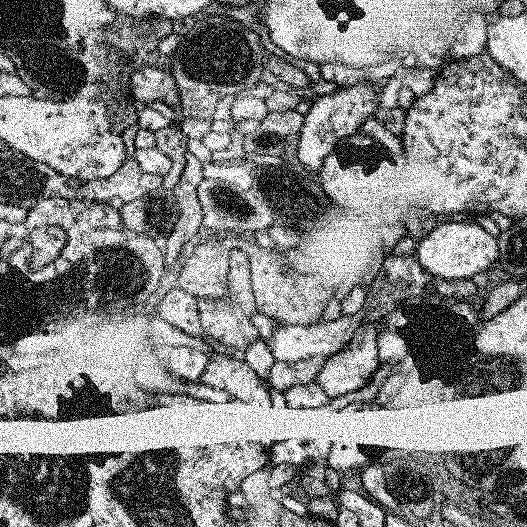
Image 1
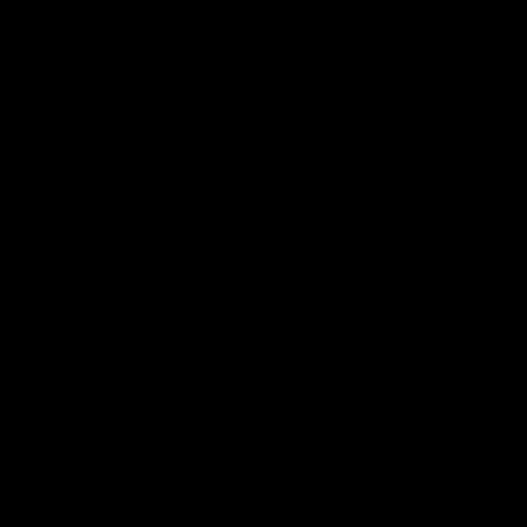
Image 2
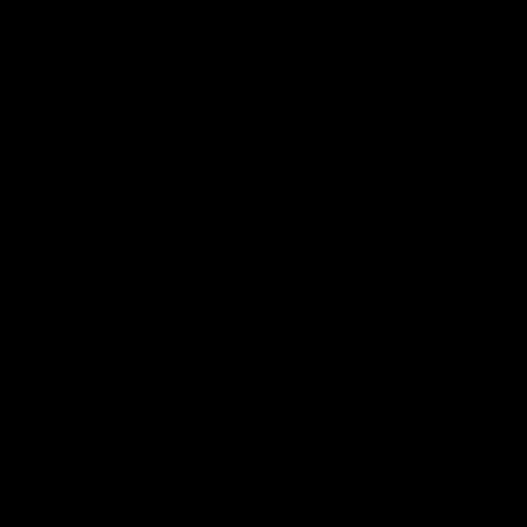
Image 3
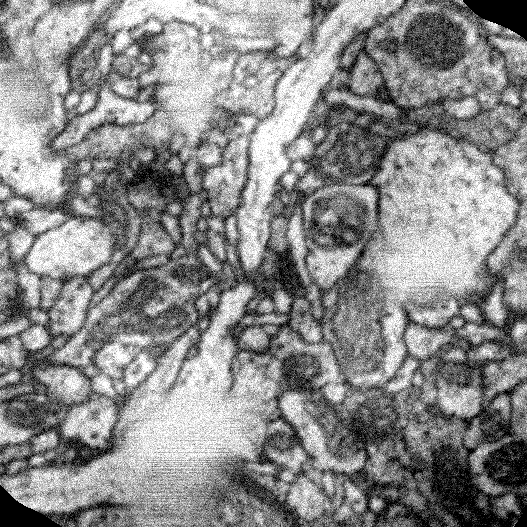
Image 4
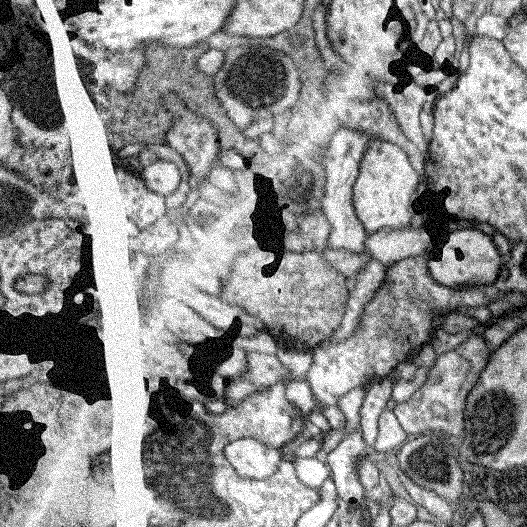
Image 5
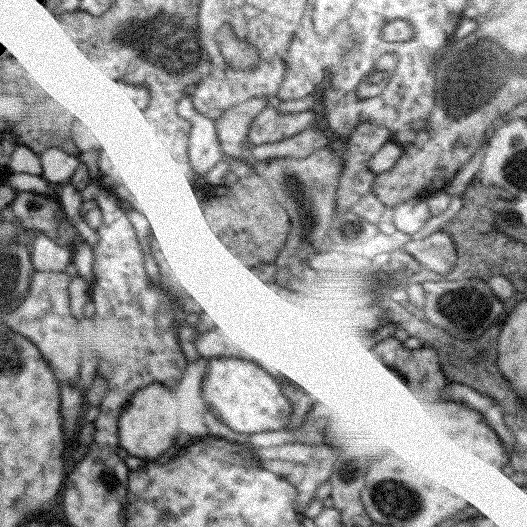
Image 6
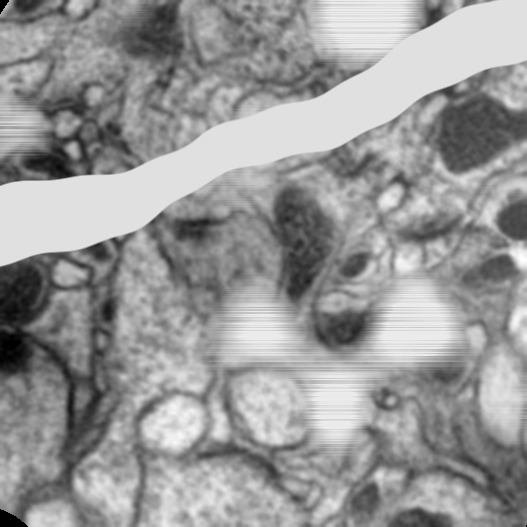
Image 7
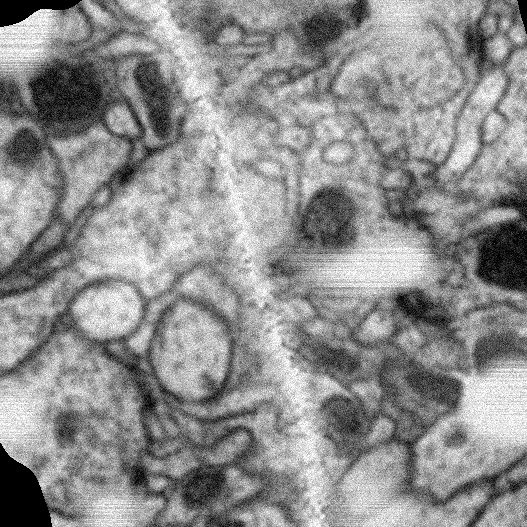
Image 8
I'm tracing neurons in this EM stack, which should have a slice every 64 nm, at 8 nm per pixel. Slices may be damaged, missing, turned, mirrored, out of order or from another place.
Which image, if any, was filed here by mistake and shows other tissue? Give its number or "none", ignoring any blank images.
4

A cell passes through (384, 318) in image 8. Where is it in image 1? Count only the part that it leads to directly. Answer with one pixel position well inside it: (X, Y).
(154, 162)

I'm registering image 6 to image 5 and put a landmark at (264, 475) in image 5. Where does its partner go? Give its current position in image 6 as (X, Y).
(76, 127)

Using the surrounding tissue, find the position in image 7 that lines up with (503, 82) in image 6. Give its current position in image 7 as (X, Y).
(500, 140)

